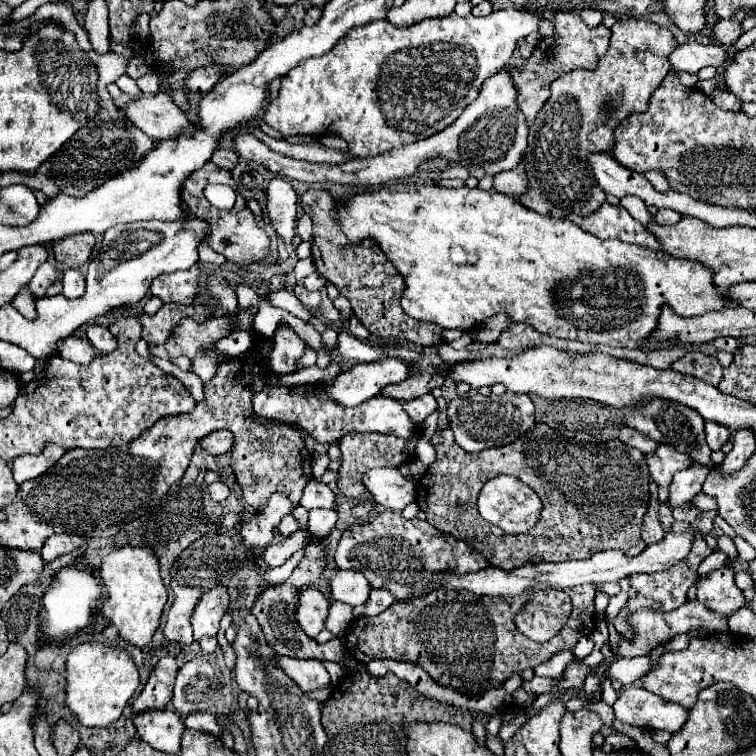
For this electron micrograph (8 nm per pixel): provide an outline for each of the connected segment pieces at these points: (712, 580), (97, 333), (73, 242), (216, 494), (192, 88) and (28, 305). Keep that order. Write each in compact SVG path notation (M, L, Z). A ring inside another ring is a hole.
M728 565L708 573L698 583L698 601L724 619L746 605L742 591L734 583L734 571Z
M90 325L88 331L88 341L92 343L92 347L100 353L100 355L106 355L106 353L112 353L116 347L118 347L118 339L108 331L108 327L102 327L102 325Z
M80 233L78 237L68 237L66 241L56 241L52 245L52 251L54 251L54 257L58 263L62 263L64 267L78 269L90 259L92 247L94 247L94 235Z
M216 481L216 483L212 483L212 485L208 485L208 493L210 493L210 497L214 499L214 501L218 501L218 503L222 503L226 497L228 497L228 485L224 483L224 481Z
M194 69L184 79L188 93L208 93L218 83L218 69Z
M26 287L18 293L18 297L14 297L14 299L12 299L12 305L14 305L22 315L26 315L28 319L36 319L34 297L32 297L32 293L30 293Z

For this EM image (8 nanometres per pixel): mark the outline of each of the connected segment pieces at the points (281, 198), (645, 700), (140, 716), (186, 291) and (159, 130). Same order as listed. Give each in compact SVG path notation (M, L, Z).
M274 177L266 193L266 211L262 219L272 219L274 231L290 243L296 235L296 193L288 181Z
M630 685L618 693L614 713L622 723L652 731L664 729L670 733L680 731L688 719L688 711L684 707L662 699L640 685Z
M148 709L148 711L136 713L134 727L136 727L140 739L148 741L154 749L164 751L164 753L178 753L184 723L176 711Z
M192 267L186 271L158 275L150 285L150 293L160 297L164 303L174 301L174 303L190 305L198 295L198 287L200 287L198 269Z
M162 91L152 97L144 95L140 99L134 99L126 105L120 105L118 109L134 127L142 129L152 139L166 139L180 131L192 133L196 129L194 121L190 121L178 109L178 105L174 105L170 95Z

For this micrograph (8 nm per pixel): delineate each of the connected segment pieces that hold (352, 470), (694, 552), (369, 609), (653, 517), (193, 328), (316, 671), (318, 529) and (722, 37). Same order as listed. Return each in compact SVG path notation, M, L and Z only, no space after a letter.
M418 429L416 435L407 441L394 435L383 435L380 433L348 433L348 435L344 435L340 439L342 465L338 469L338 481L336 481L340 493L346 495L346 497L362 499L362 495L366 493L366 489L362 485L362 475L368 469L374 469L374 467L398 468L404 463L409 463L411 459L414 460L416 443L420 433L422 431Z
M698 533L696 537L694 537L694 547L690 549L690 555L686 555L682 561L678 561L678 565L674 565L674 567L670 567L670 569L666 569L666 571L658 571L658 573L654 573L654 575L632 575L630 579L630 583L632 583L632 587L634 589L638 589L638 597L636 599L630 599L628 603L626 603L626 607L618 613L618 617L614 619L614 627L616 627L616 631L622 635L622 637L630 637L630 639L634 639L634 629L630 629L632 625L630 625L630 617L632 617L632 613L634 611L638 611L638 609L652 609L652 611L674 611L674 609L678 609L680 605L684 605L686 603L686 591L690 589L690 585L698 579L698 567L700 567L700 563L708 557L712 553L712 549L708 547L708 543L704 541L704 537Z
M372 589L370 591L370 599L362 605L356 607L356 617L362 615L378 615L382 613L386 607L390 607L394 603L394 595L388 589Z
M654 481L650 483L650 505L648 505L648 513L646 513L646 519L644 519L644 525L642 525L642 539L646 545L654 545L658 541L664 539L664 529L662 529L662 523L658 519L658 487L654 485Z
M214 317L210 321L198 323L198 321L182 321L182 325L176 329L174 337L162 345L162 347L150 347L152 355L160 359L172 359L186 355L188 359L194 359L198 351L208 351L212 345L216 345L220 339L228 337L236 329L234 317Z
M280 657L280 667L290 673L290 677L296 679L296 683L306 691L316 691L316 689L332 689L332 681L324 665L316 659L312 661L300 661L300 659L290 659L290 657Z
M310 509L310 517L308 517L310 537L316 537L316 541L324 541L334 529L336 519L338 519L338 513L332 509Z
M742 11L738 13L738 17L734 17L734 21L718 21L712 29L710 29L710 39L716 45L724 45L730 47L736 43L736 39L742 35L740 31L740 23L744 17L748 17L750 11Z

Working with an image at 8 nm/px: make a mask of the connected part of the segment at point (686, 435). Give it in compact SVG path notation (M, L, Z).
M648 401L644 407L632 409L630 415L626 415L626 425L646 433L648 437L652 437L658 443L662 441L664 445L678 447L678 451L690 455L696 463L704 465L709 471L714 469L714 463L710 459L712 451L704 439L704 421L702 421L702 417L698 417L698 413L686 409L684 405L678 405L674 401Z

